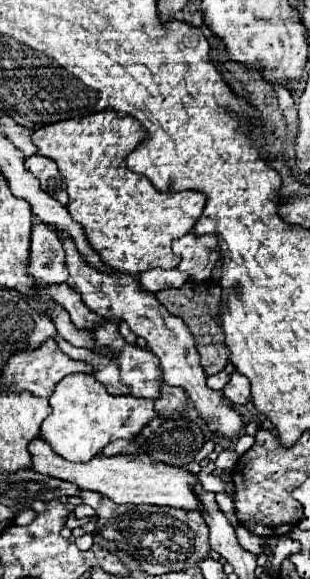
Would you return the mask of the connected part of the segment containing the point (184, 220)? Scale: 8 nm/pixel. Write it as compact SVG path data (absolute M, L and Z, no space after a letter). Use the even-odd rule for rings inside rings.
M100 111L80 119L66 119L32 131L32 143L38 147L38 155L54 159L60 173L64 175L70 197L68 211L72 219L82 225L92 249L100 255L104 265L130 275L138 275L154 267L160 269L178 267L180 257L172 253L172 241L192 231L206 203L206 197L196 191L180 191L170 195L160 193L156 187L152 187L148 177L132 173L126 167L124 163L126 155L144 139L144 135L146 135L144 127L136 119L128 115L120 117L116 111Z

